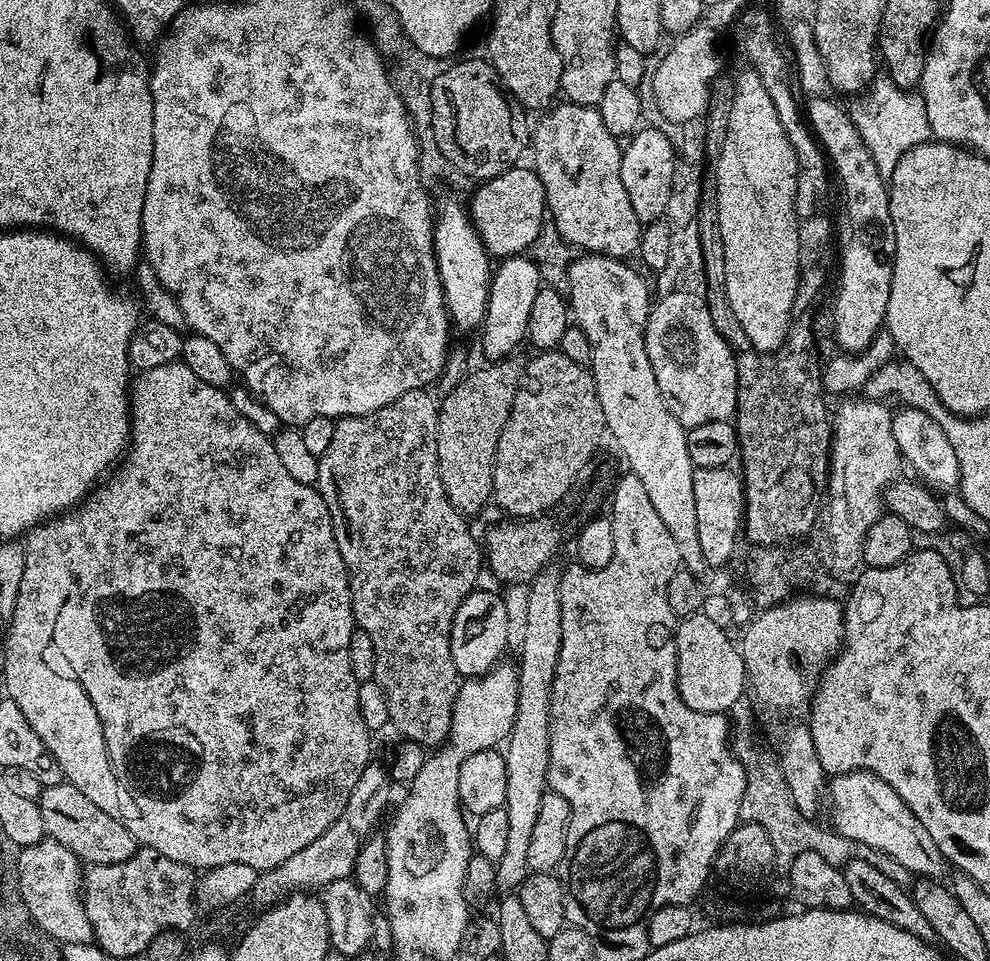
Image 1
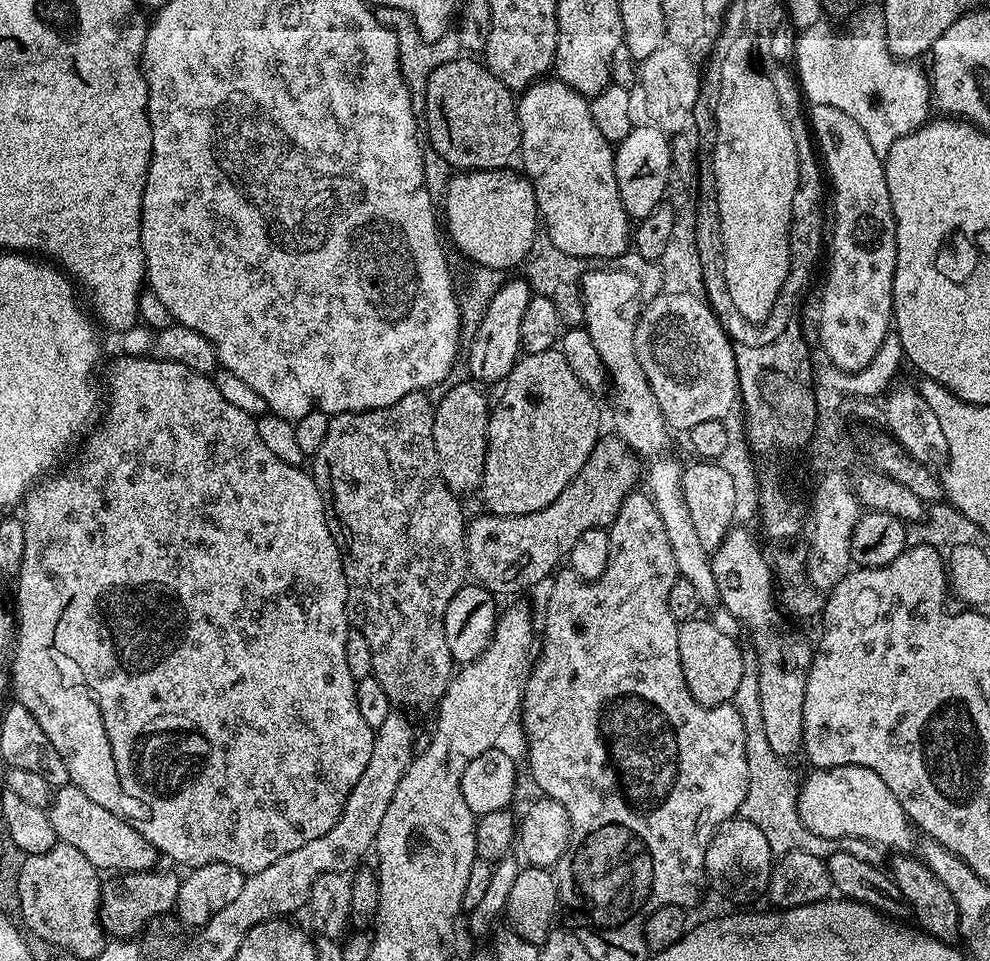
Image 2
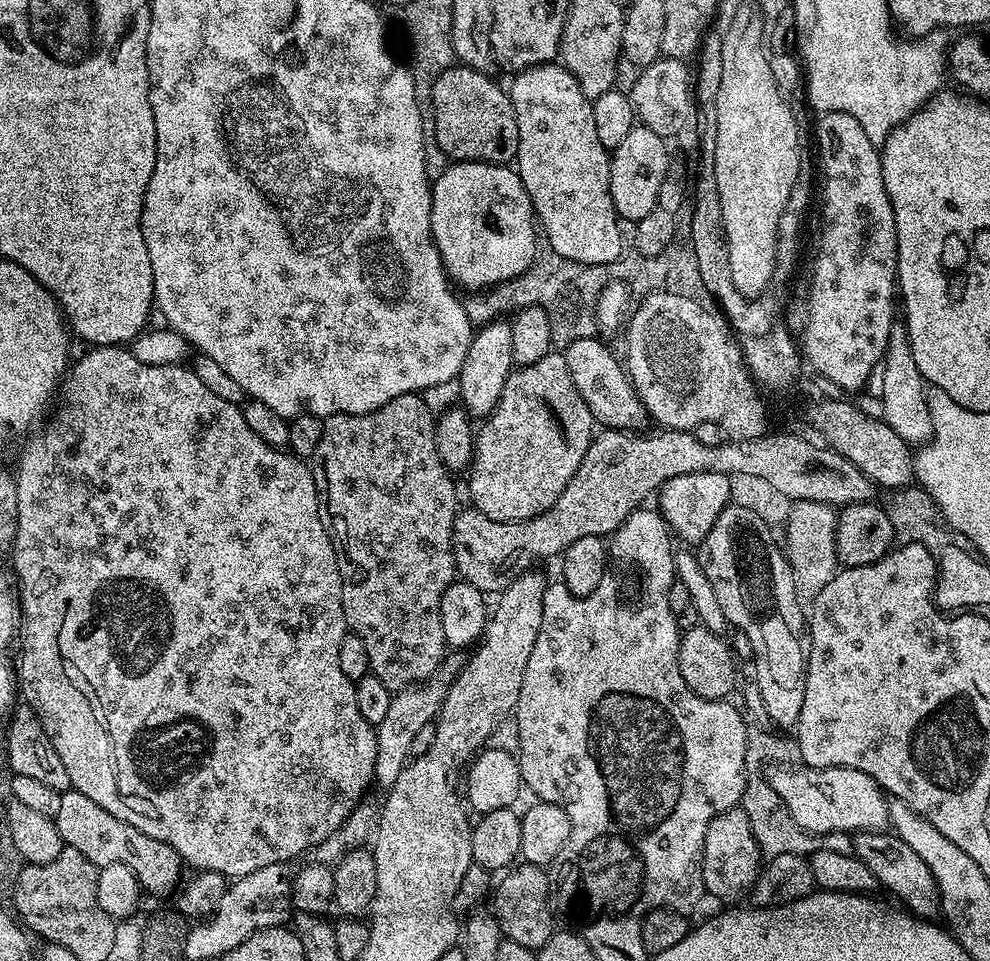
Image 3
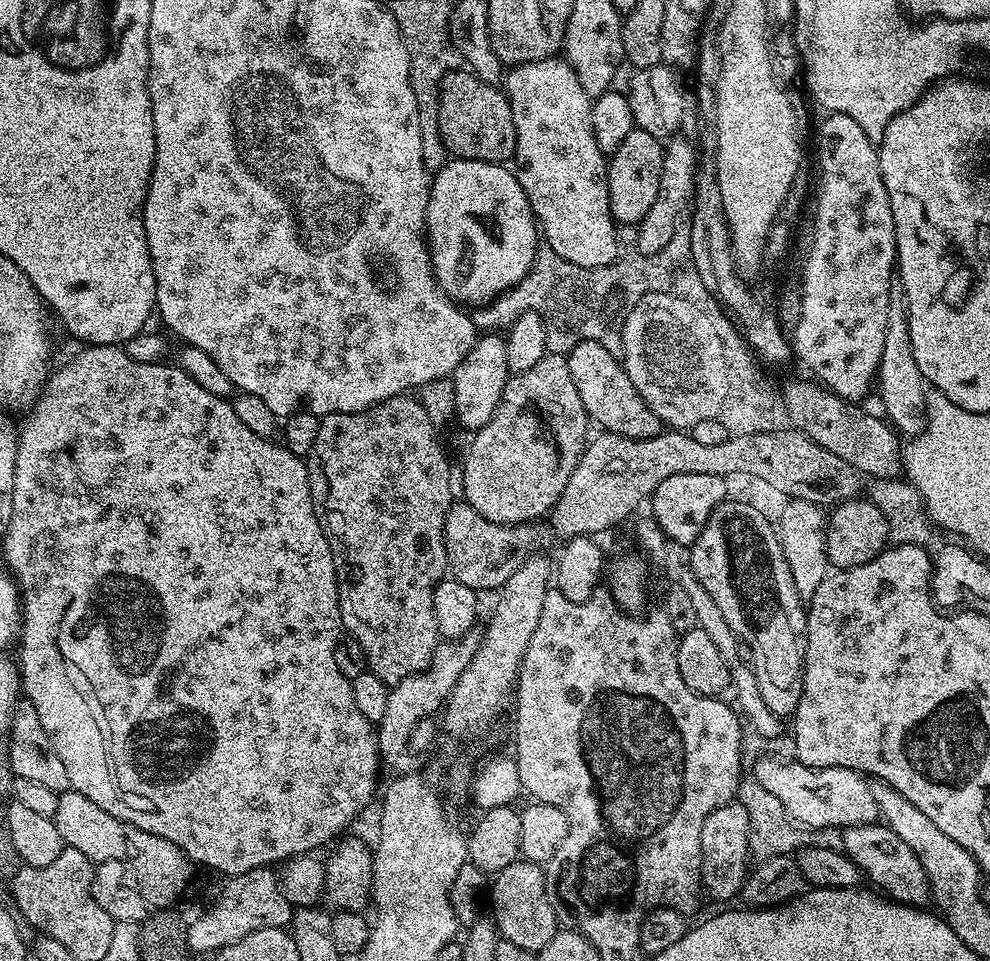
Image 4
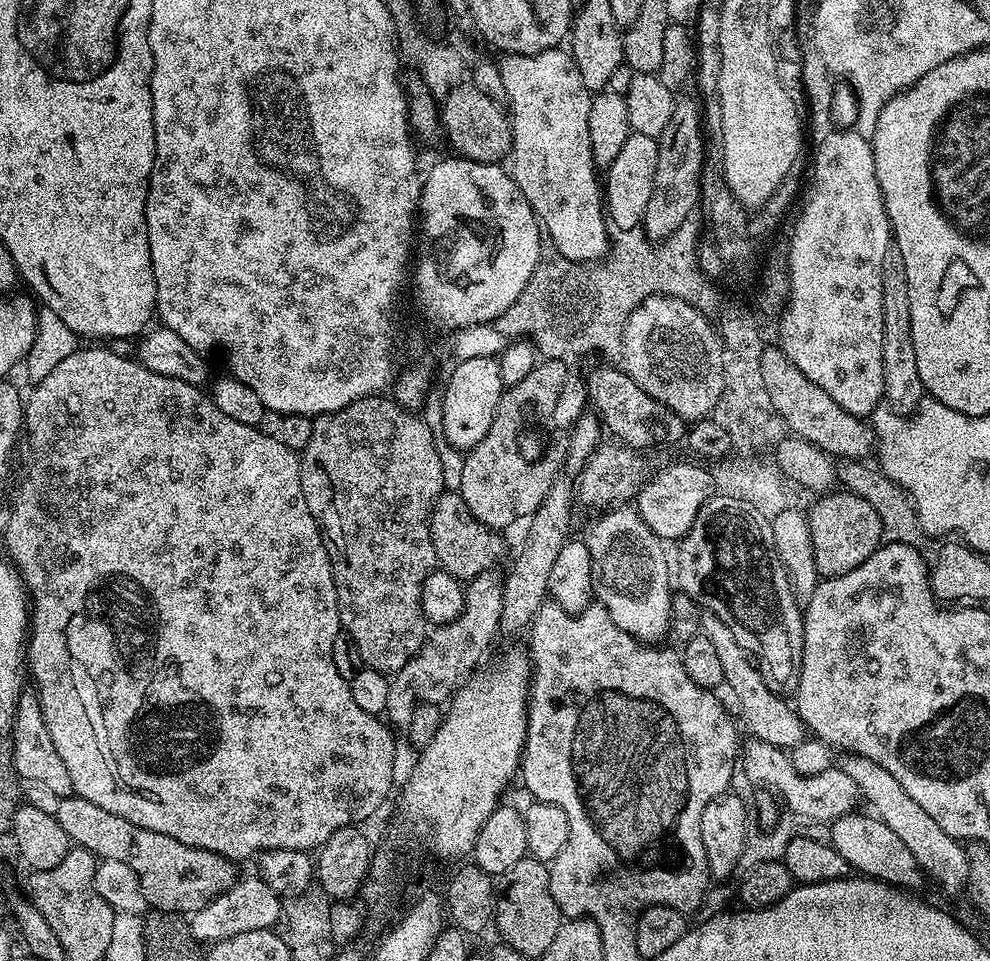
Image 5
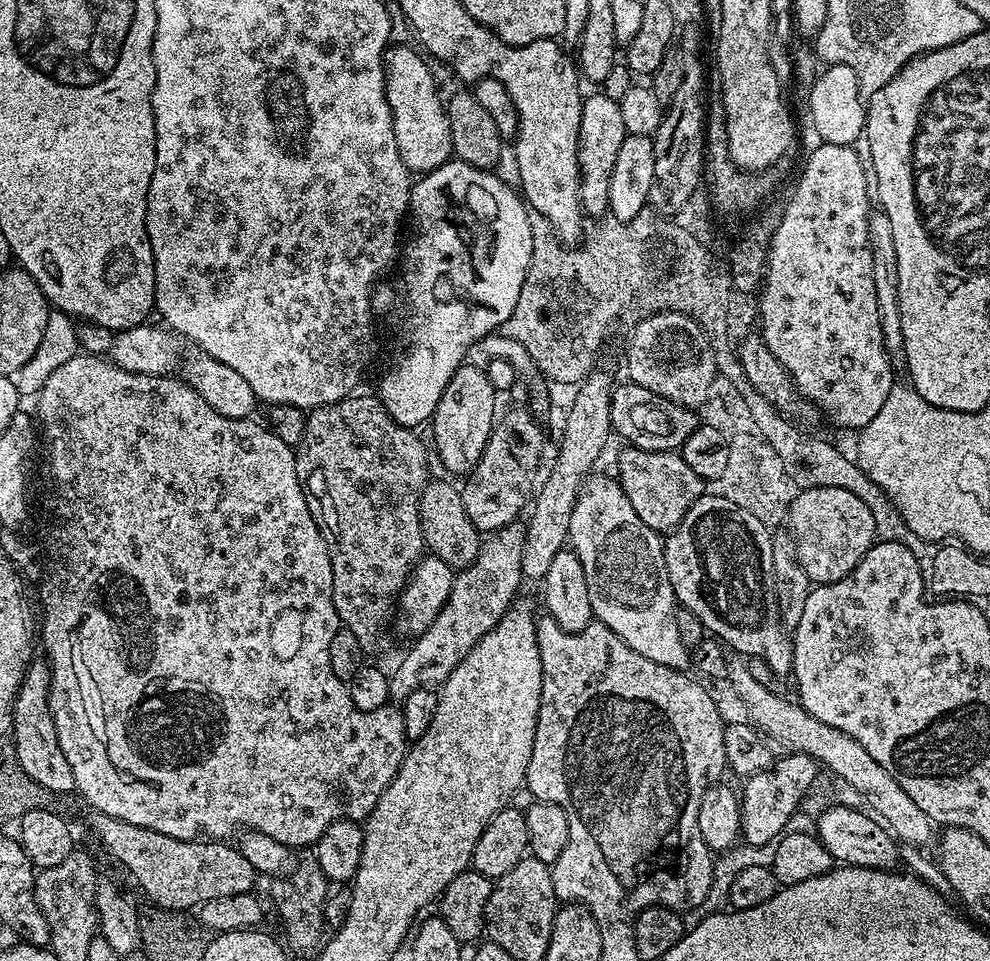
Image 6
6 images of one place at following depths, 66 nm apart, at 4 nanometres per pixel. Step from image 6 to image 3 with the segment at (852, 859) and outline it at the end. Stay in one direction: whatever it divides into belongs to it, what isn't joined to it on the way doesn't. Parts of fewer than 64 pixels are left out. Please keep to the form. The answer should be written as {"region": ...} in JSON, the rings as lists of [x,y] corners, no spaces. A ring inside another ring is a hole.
{"region":[[[891,831],[859,833],[854,840],[854,854],[862,862],[866,862],[866,866],[870,866],[874,878],[878,878],[880,888],[889,888],[911,915],[929,922],[935,921],[941,915],[938,882],[934,882],[930,866],[926,866],[926,862],[922,862],[922,858],[918,858],[918,854],[914,854],[914,850],[910,850],[910,846],[906,846],[906,842],[902,842]]]}

